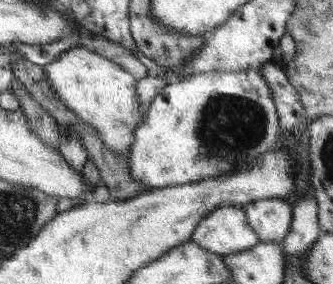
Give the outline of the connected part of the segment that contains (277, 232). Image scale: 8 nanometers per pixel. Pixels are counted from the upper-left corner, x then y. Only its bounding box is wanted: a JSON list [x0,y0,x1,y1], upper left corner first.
[243,199,293,242]

